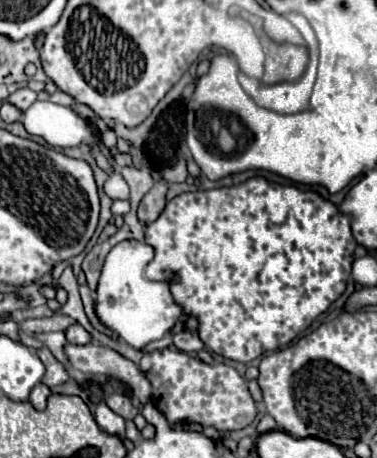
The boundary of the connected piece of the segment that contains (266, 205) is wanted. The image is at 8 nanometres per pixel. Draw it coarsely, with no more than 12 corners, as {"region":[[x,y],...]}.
{"region":[[253,177],[145,227],[147,277],[249,363],[345,291],[351,219]]}

